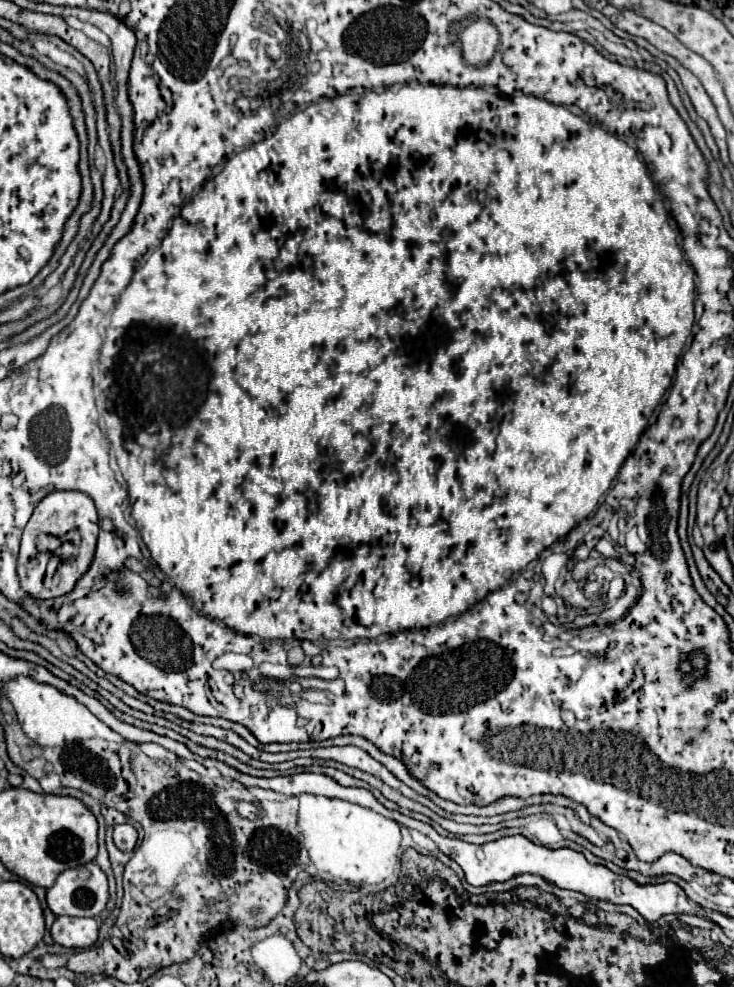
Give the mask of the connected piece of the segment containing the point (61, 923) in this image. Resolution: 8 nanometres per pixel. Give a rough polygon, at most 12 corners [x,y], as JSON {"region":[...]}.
{"region":[[56,917],[56,945],[86,949],[98,939],[98,921]]}

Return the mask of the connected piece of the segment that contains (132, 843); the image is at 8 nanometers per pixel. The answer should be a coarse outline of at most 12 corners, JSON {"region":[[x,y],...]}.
{"region":[[132,825],[114,827],[114,845],[132,853],[138,833]]}

